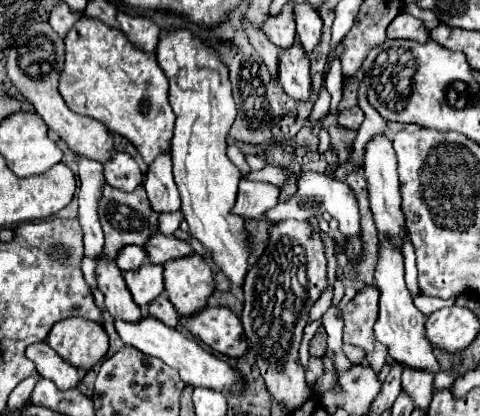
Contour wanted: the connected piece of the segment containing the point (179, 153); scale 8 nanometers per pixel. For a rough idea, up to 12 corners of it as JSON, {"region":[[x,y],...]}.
{"region":[[190,29],[156,59],[176,113],[174,183],[190,235],[232,285],[248,271],[228,67]]}

